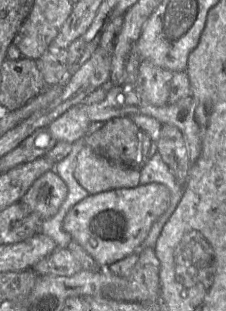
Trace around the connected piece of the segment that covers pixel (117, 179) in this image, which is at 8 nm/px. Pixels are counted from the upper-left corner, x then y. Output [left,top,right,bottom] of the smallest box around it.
[74,143,141,195]

